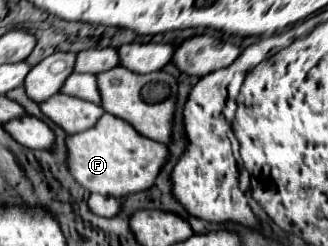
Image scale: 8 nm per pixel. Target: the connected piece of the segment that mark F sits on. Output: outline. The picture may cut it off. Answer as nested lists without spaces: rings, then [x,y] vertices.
[[[108,112],[98,120],[94,128],[68,136],[66,146],[70,174],[92,194],[108,194],[116,198],[152,188],[170,156],[166,144],[142,138],[134,126],[122,122],[122,118],[114,118]]]

